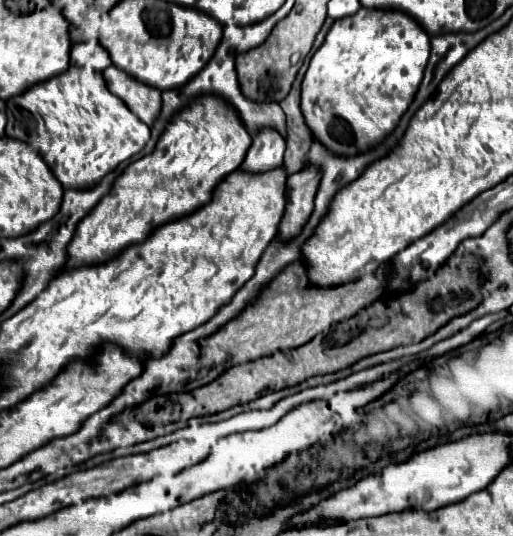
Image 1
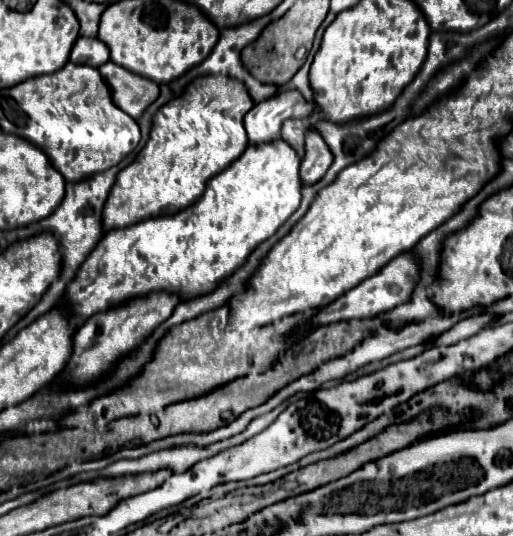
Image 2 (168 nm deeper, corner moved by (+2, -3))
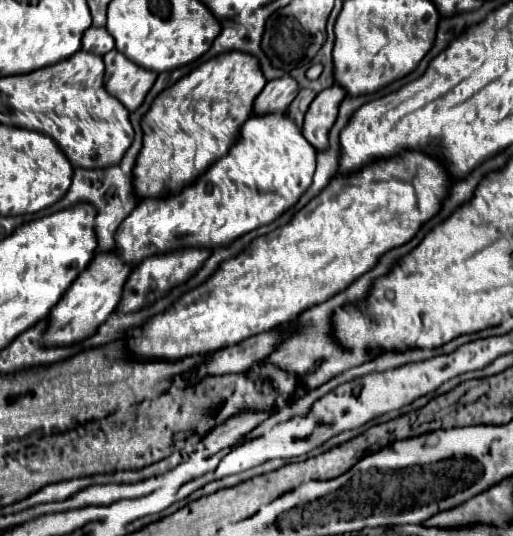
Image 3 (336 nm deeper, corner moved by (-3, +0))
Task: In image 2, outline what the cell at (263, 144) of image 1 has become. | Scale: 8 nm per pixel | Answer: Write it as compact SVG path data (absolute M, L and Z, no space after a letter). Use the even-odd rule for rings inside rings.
M284 90L250 108L244 116L244 128L250 144L266 144L280 138L282 122L298 114L312 114L314 106L298 90Z

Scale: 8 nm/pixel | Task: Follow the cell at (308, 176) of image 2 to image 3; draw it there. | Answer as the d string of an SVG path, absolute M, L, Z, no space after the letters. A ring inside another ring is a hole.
M333 85L321 91L309 105L309 111L305 113L301 131L303 131L303 137L317 151L329 149L329 129L333 127L333 121L337 117L337 105L343 101L343 97L345 97L345 91L339 85Z

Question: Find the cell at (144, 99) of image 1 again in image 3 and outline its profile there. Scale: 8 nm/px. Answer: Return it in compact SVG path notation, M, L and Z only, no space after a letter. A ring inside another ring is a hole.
M115 49L109 51L103 57L103 61L105 61L105 89L115 99L119 99L129 111L135 111L143 103L153 83L157 81L157 73L141 69Z

